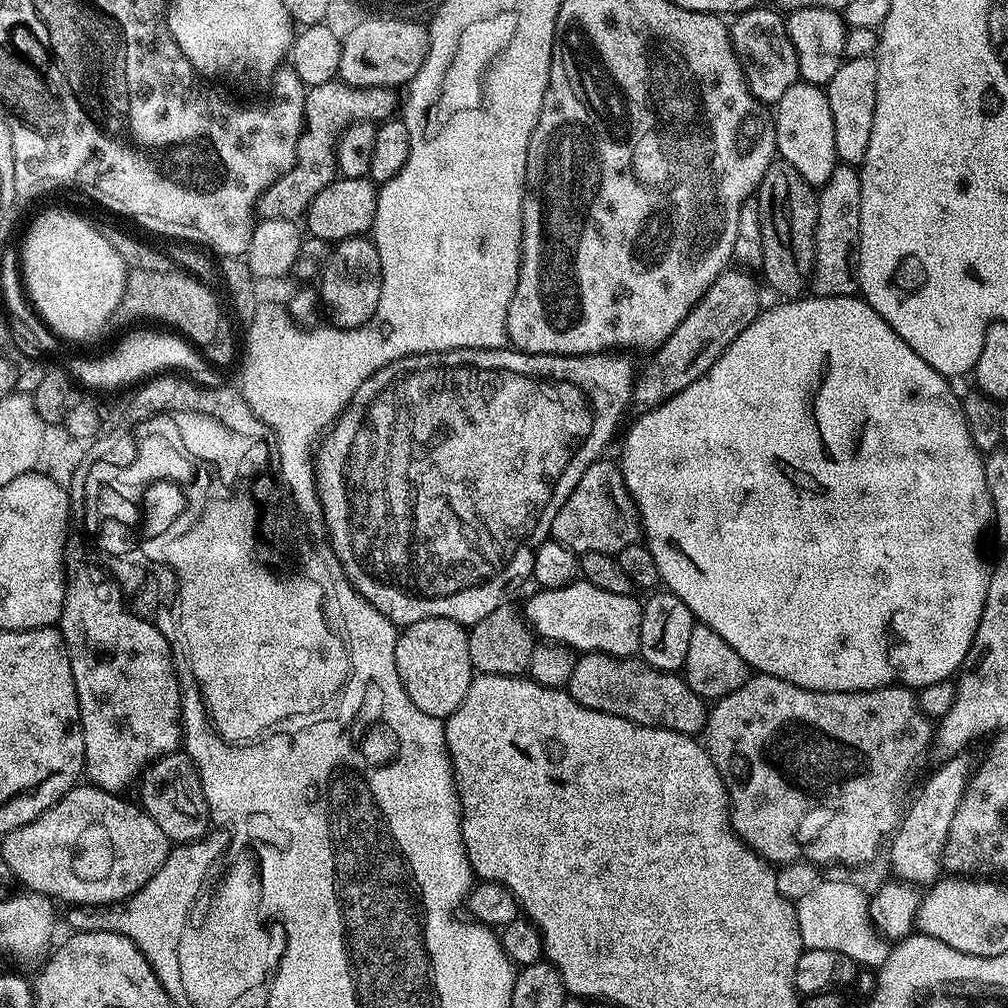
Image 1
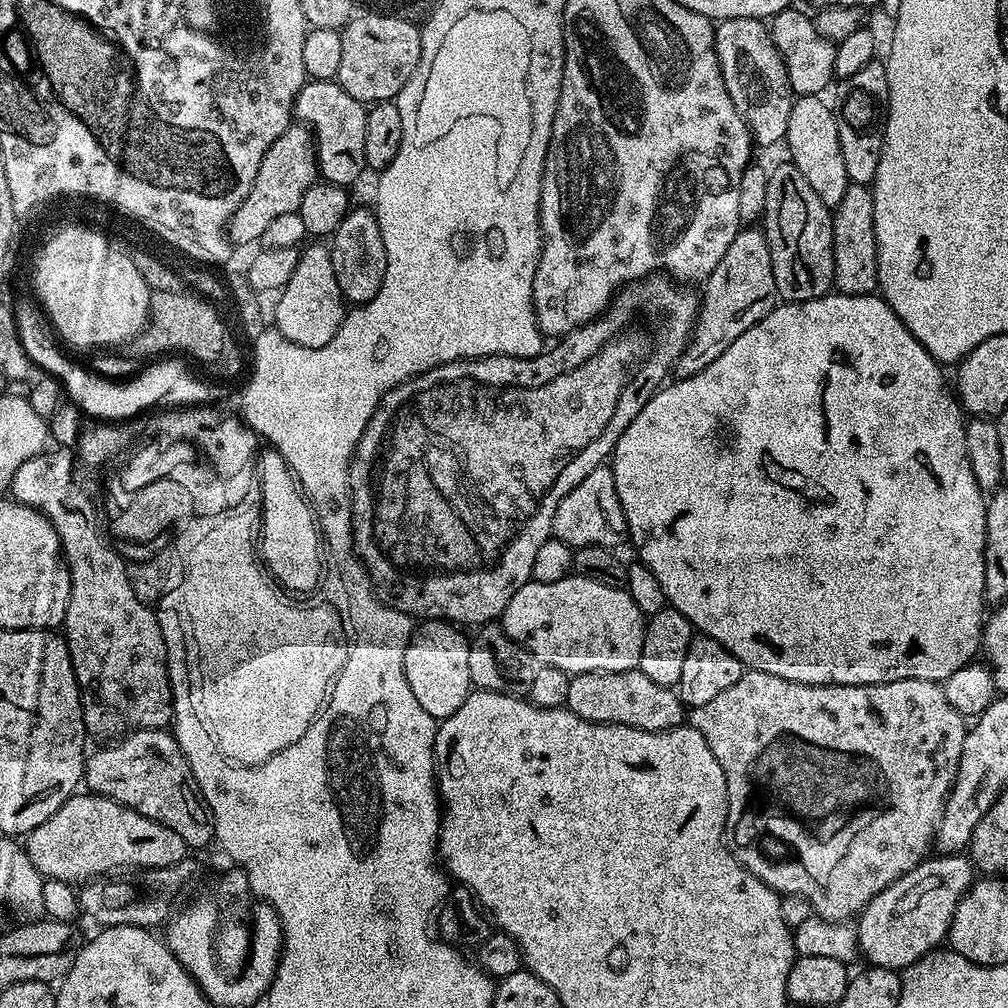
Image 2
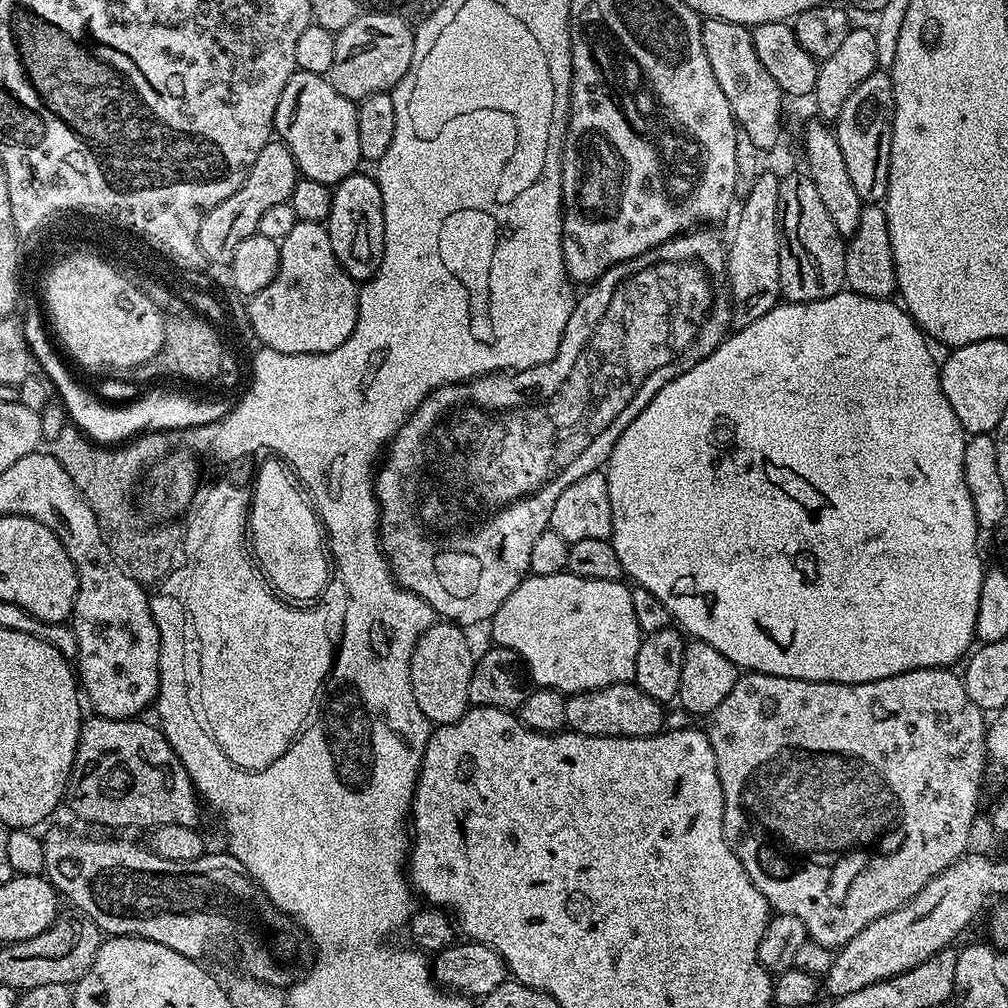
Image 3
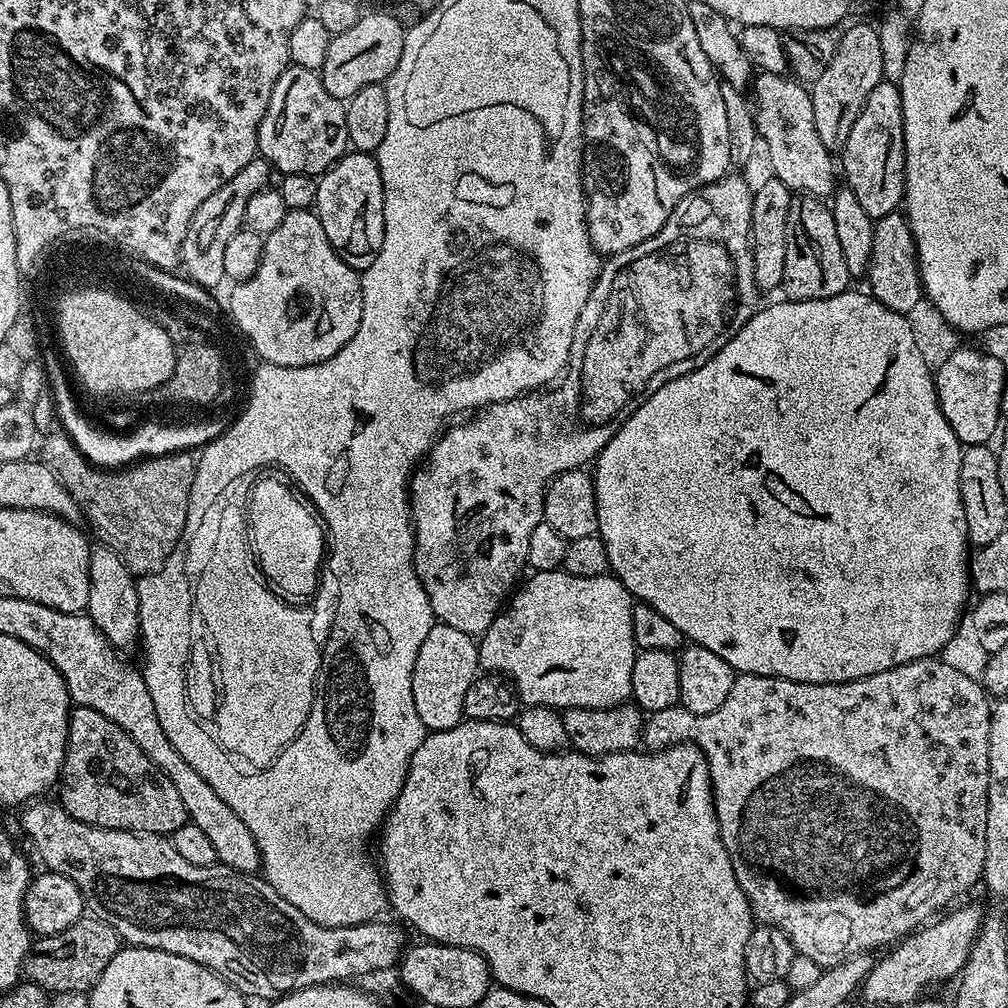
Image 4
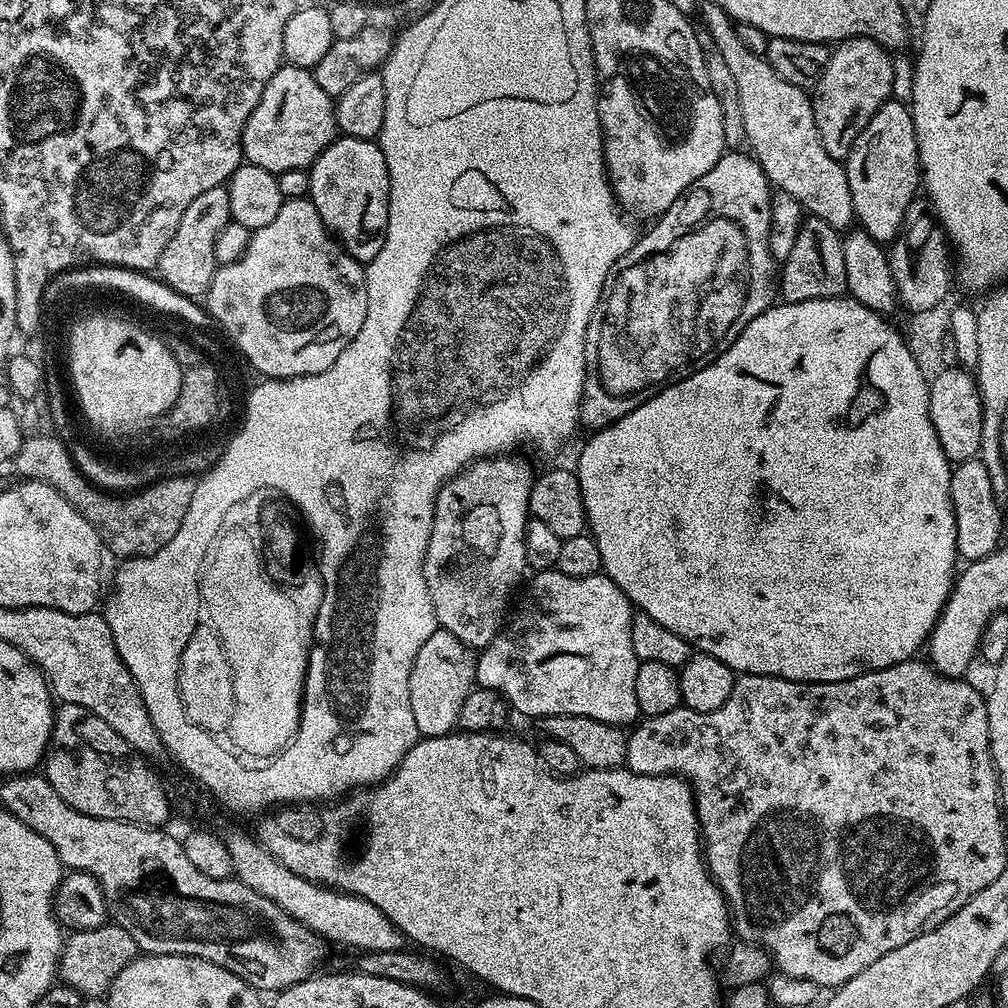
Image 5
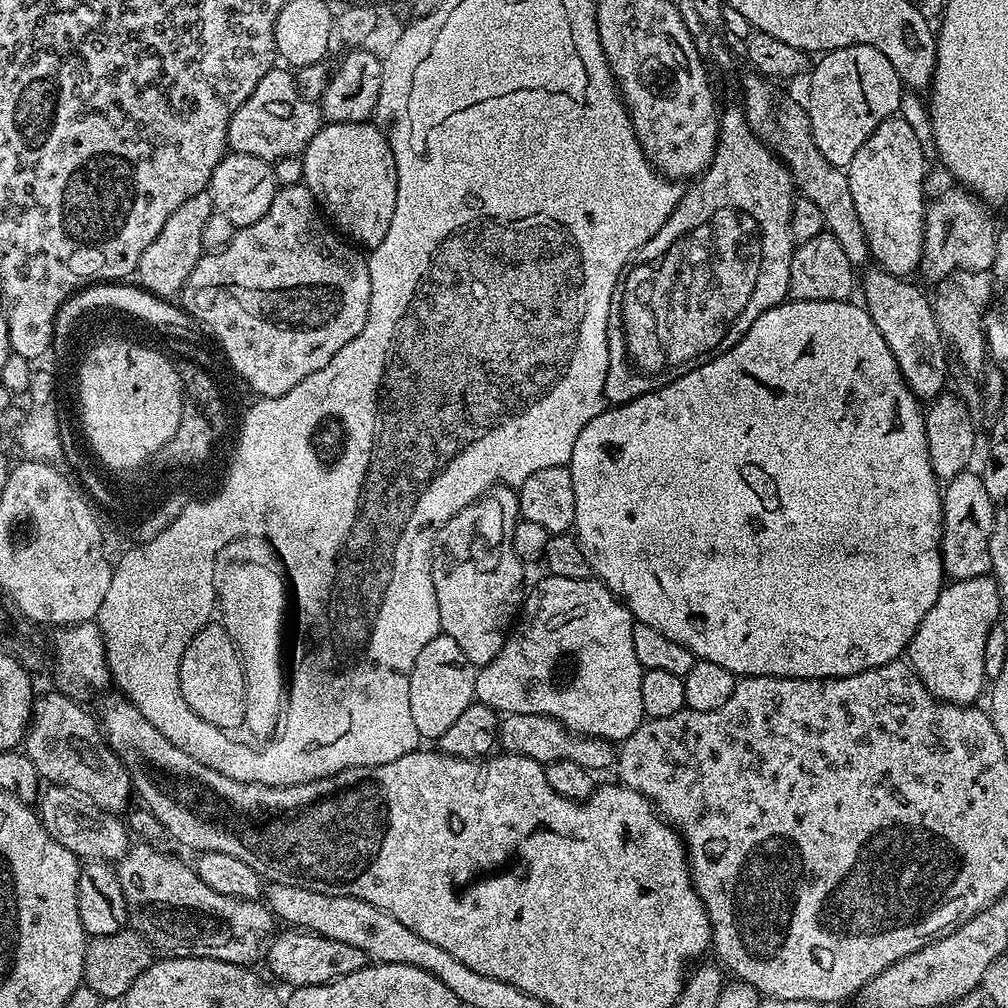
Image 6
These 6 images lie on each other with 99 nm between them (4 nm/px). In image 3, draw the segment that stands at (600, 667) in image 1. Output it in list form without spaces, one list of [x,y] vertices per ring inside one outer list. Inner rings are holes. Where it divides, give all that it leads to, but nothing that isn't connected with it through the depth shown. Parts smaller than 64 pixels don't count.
[[[634,682],[611,684],[589,692],[573,692],[566,699],[566,725],[587,736],[655,736],[665,727],[661,701],[650,698]]]

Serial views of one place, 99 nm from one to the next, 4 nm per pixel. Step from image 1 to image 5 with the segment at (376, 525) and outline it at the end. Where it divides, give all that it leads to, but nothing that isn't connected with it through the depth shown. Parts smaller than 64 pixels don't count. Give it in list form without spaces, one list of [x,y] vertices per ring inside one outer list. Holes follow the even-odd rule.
[[[728,150],[725,151],[724,155],[721,156],[720,161],[714,165],[710,171],[706,174],[702,174],[702,178],[698,178],[692,183],[692,186],[685,190],[678,199],[671,204],[664,211],[664,215],[659,217],[655,221],[656,224],[648,233],[641,235],[637,239],[636,243],[633,244],[631,250],[625,254],[622,258],[618,258],[618,262],[614,262],[614,266],[608,271],[608,277],[604,283],[604,289],[600,295],[600,301],[598,306],[594,310],[594,314],[590,318],[590,326],[586,328],[586,350],[588,351],[588,377],[584,379],[584,397],[580,403],[580,418],[583,427],[588,427],[588,430],[599,430],[604,428],[607,424],[613,424],[618,418],[622,418],[626,414],[630,414],[630,410],[634,410],[638,406],[642,406],[642,402],[646,402],[654,394],[658,394],[663,388],[667,388],[669,384],[677,381],[683,380],[685,376],[690,375],[692,372],[697,372],[702,370],[706,365],[712,363],[713,360],[717,360],[719,356],[725,352],[731,344],[738,338],[738,334],[742,334],[742,330],[746,330],[746,326],[754,318],[758,318],[758,314],[762,314],[766,309],[773,307],[774,299],[772,300],[772,295],[775,297],[778,292],[778,261],[772,256],[772,251],[770,250],[770,230],[772,229],[772,223],[770,222],[770,214],[772,213],[772,194],[773,187],[769,184],[766,174],[762,170],[762,166],[756,160],[756,157],[749,154],[744,150]],[[501,454],[468,465],[436,495],[430,542],[424,555],[426,586],[434,602],[437,625],[443,631],[454,634],[454,638],[461,640],[467,648],[479,650],[495,638],[506,623],[508,603],[512,600],[516,583],[525,579],[524,531],[530,519],[528,499],[533,479],[534,472],[522,461],[515,460],[512,454]]]

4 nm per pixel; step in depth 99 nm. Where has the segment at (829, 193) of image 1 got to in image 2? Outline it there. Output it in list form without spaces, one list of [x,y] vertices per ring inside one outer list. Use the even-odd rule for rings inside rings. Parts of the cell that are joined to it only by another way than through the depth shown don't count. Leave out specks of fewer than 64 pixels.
[[[849,183],[842,202],[832,212],[832,283],[837,293],[846,296],[867,296],[877,291],[878,258],[874,238],[874,204],[867,184]]]

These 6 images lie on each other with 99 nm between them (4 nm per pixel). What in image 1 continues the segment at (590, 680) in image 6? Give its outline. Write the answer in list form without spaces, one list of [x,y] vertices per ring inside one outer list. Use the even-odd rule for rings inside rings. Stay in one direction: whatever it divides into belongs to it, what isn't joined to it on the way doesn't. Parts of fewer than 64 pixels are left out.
[[[583,578],[561,588],[540,588],[522,608],[522,616],[529,628],[541,641],[555,642],[575,650],[577,653],[605,652],[611,656],[632,658],[640,650],[640,627],[642,626],[641,601],[635,595],[610,594],[610,590],[598,590]]]

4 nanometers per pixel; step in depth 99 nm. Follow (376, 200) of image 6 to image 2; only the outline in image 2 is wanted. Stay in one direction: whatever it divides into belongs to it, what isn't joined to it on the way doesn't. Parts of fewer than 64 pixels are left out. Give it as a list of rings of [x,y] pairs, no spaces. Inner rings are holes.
[[[353,207],[349,210],[338,230],[330,237],[330,251],[334,262],[334,278],[338,278],[340,293],[345,301],[352,306],[370,302],[374,294],[378,294],[382,278],[386,278],[386,246],[382,242],[375,211],[371,207]]]

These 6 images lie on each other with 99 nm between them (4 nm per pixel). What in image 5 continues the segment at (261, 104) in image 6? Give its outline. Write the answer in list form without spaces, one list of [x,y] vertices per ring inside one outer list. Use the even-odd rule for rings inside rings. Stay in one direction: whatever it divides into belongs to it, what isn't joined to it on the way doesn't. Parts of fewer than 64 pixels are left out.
[[[285,63],[276,71],[274,78],[270,78],[266,90],[262,90],[262,98],[258,106],[254,106],[254,114],[246,118],[240,145],[244,151],[243,159],[247,163],[279,174],[286,170],[311,169],[318,154],[322,154],[322,150],[326,150],[326,146],[330,146],[337,136],[336,105],[333,97],[328,96],[322,86],[318,86],[315,75],[309,69]]]

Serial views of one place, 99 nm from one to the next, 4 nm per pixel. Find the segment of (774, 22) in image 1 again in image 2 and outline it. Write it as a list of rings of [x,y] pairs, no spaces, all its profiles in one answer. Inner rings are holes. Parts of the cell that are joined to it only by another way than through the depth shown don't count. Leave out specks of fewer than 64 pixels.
[[[730,18],[715,25],[716,53],[734,110],[742,114],[753,141],[764,148],[781,143],[790,122],[794,93],[786,66],[772,41],[769,25],[758,18]]]

